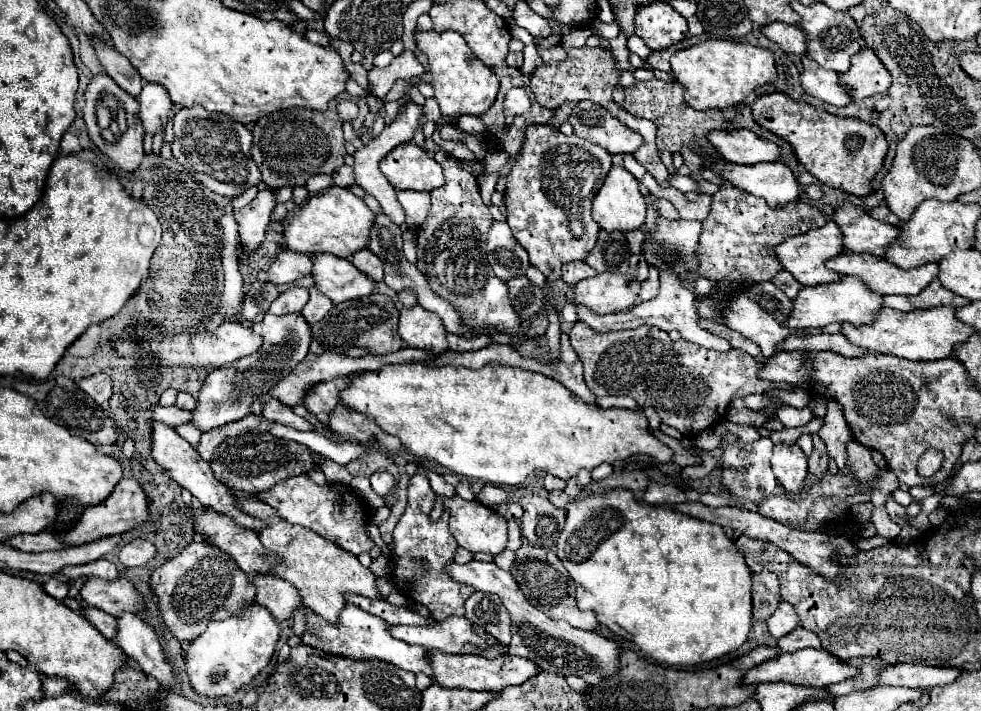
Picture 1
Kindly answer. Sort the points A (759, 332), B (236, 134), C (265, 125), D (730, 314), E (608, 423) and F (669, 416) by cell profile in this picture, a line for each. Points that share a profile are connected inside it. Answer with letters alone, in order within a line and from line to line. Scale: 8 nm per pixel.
A D
B
C
E
F

